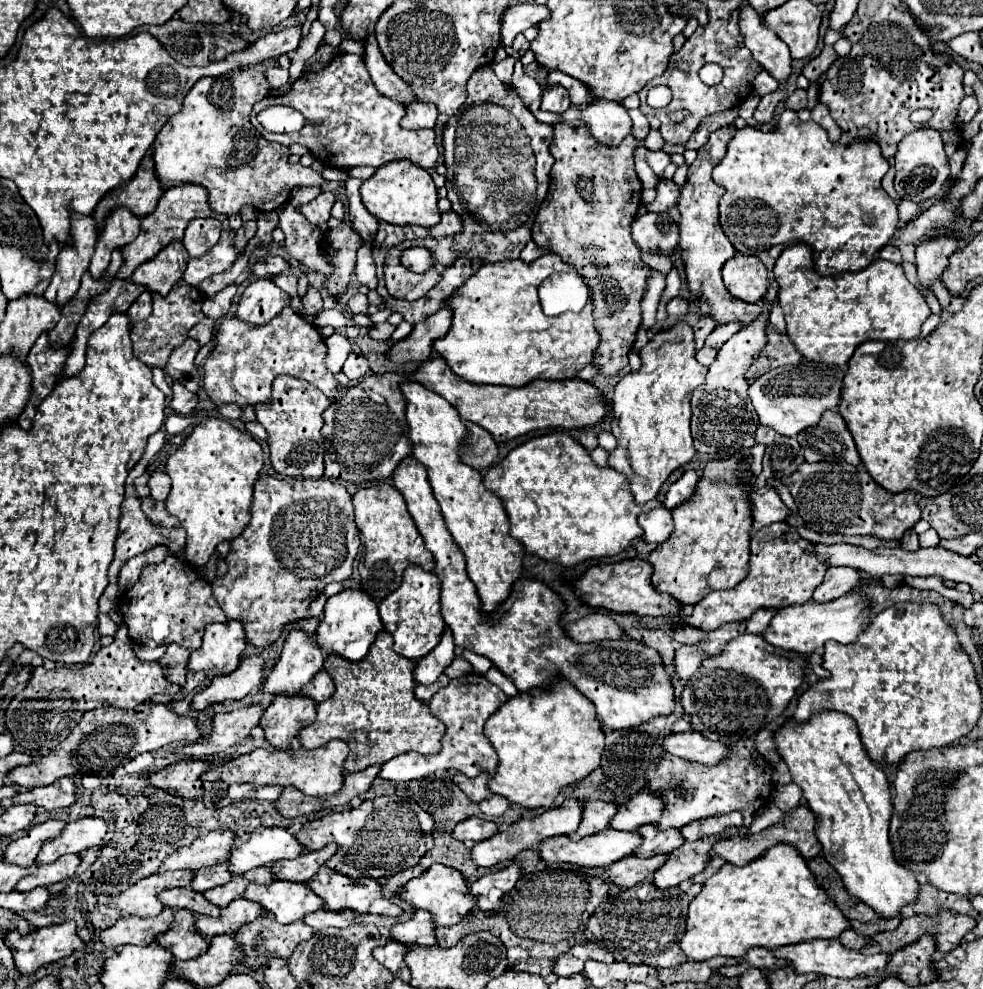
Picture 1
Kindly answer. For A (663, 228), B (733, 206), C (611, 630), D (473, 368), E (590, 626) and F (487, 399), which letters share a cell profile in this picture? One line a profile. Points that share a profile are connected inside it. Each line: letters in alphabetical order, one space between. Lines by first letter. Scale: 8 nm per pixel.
A
B
C E
D
F

